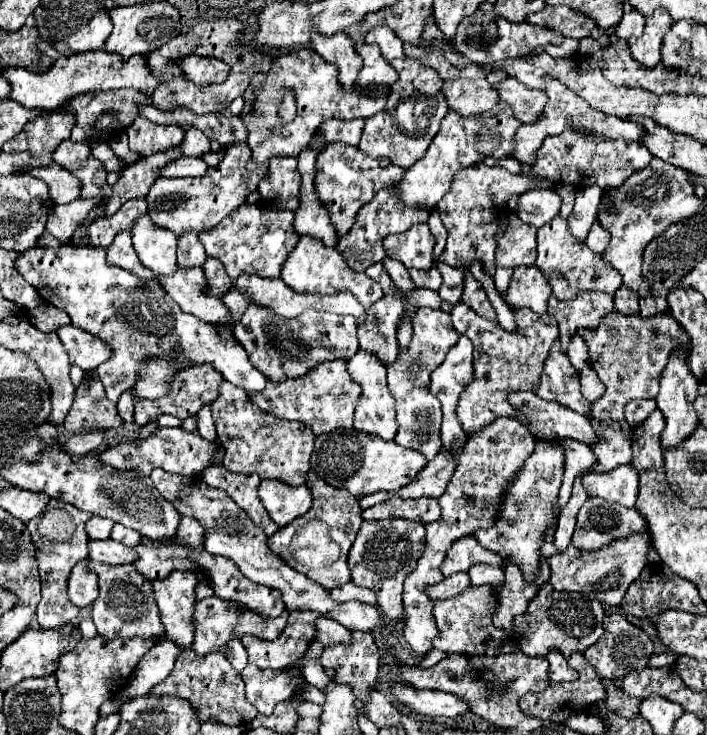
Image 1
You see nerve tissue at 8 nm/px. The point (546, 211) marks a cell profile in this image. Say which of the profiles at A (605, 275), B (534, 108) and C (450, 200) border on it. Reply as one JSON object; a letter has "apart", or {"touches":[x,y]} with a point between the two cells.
{"A":{"touches":[548,221]},"B":"apart","C":{"touches":[527,190]}}

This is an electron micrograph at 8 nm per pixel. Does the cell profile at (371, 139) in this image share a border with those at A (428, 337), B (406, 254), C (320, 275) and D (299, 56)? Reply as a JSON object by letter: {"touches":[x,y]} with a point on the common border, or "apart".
{"A":"apart","B":"apart","C":"apart","D":{"touches":[383,108]}}

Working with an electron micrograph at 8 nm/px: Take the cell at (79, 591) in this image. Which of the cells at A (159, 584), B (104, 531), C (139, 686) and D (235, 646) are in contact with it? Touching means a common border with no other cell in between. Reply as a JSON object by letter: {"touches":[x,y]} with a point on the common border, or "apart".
{"A":"apart","B":"apart","C":"apart","D":"apart"}

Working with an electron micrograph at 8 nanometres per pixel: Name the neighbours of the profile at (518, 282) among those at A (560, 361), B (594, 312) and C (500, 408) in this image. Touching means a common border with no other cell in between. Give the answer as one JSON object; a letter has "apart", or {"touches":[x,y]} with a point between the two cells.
{"A":"apart","B":{"touches":[547,303]},"C":{"touches":[531,309]}}

